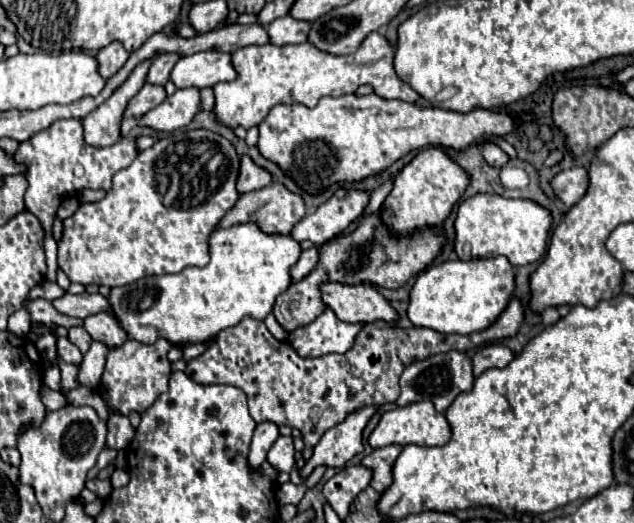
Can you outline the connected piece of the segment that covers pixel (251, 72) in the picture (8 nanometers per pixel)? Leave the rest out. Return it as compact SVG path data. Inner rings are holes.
M371 33L363 45L351 55L331 55L317 49L313 43L299 45L249 45L237 49L231 59L239 77L231 83L219 83L215 91L215 115L217 119L235 129L243 125L245 129L259 125L271 107L285 103L301 103L305 107L315 107L317 101L325 95L341 97L355 93L359 85L371 85L375 95L383 99L401 99L407 103L417 103L419 93L413 91L405 81L401 81L393 69L395 49L381 33Z

